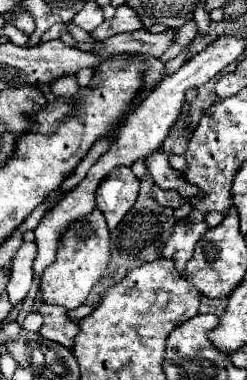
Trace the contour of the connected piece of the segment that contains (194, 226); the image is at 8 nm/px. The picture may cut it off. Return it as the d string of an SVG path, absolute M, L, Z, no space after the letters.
M193 211L185 221L179 221L175 225L173 237L169 237L169 241L163 249L163 257L173 259L175 267L181 275L185 275L187 261L193 257L193 249L207 229L209 227L207 227L205 215L201 211Z

